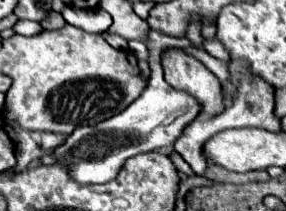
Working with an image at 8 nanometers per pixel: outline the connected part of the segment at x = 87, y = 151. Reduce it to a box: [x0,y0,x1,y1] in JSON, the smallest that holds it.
[54,29,202,183]

